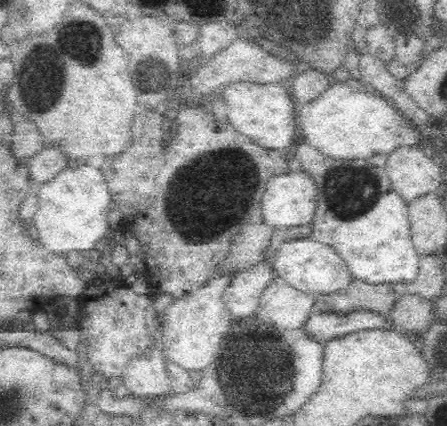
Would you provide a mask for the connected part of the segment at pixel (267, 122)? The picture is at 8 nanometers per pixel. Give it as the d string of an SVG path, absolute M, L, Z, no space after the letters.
M231 84L223 90L223 100L227 104L227 110L225 118L229 118L229 122L243 134L251 136L257 144L265 146L265 148L280 149L284 152L288 152L288 148L291 144L291 136L296 129L296 125L293 126L293 110L291 110L291 98L289 94L279 86L279 84L265 84L265 86L257 86L257 84Z

